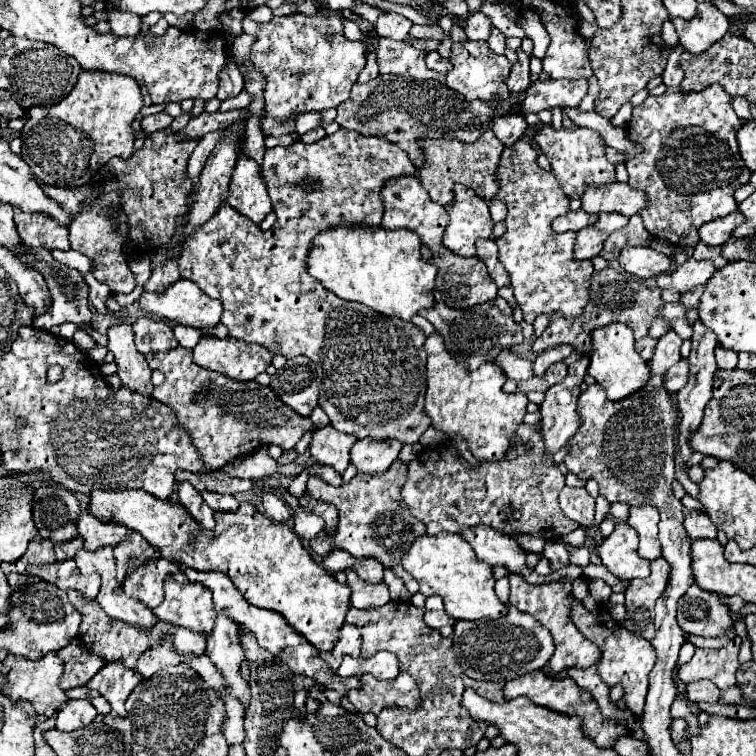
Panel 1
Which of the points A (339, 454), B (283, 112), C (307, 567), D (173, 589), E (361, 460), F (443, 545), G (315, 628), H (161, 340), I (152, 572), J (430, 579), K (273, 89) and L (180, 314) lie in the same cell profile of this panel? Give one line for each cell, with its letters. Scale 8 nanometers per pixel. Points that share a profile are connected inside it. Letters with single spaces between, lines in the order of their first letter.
A
B K
C G
D
E
F J
H
I
L

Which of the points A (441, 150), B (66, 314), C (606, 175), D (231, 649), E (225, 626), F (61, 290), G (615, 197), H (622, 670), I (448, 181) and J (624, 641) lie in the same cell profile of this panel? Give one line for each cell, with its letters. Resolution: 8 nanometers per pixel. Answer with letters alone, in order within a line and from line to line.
A I
B F
C
D E
G
H J

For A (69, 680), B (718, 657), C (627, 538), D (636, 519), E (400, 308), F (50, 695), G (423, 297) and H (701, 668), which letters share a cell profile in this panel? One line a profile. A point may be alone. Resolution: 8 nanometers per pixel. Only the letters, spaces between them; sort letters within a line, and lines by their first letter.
A
B H
C
D
E G
F

